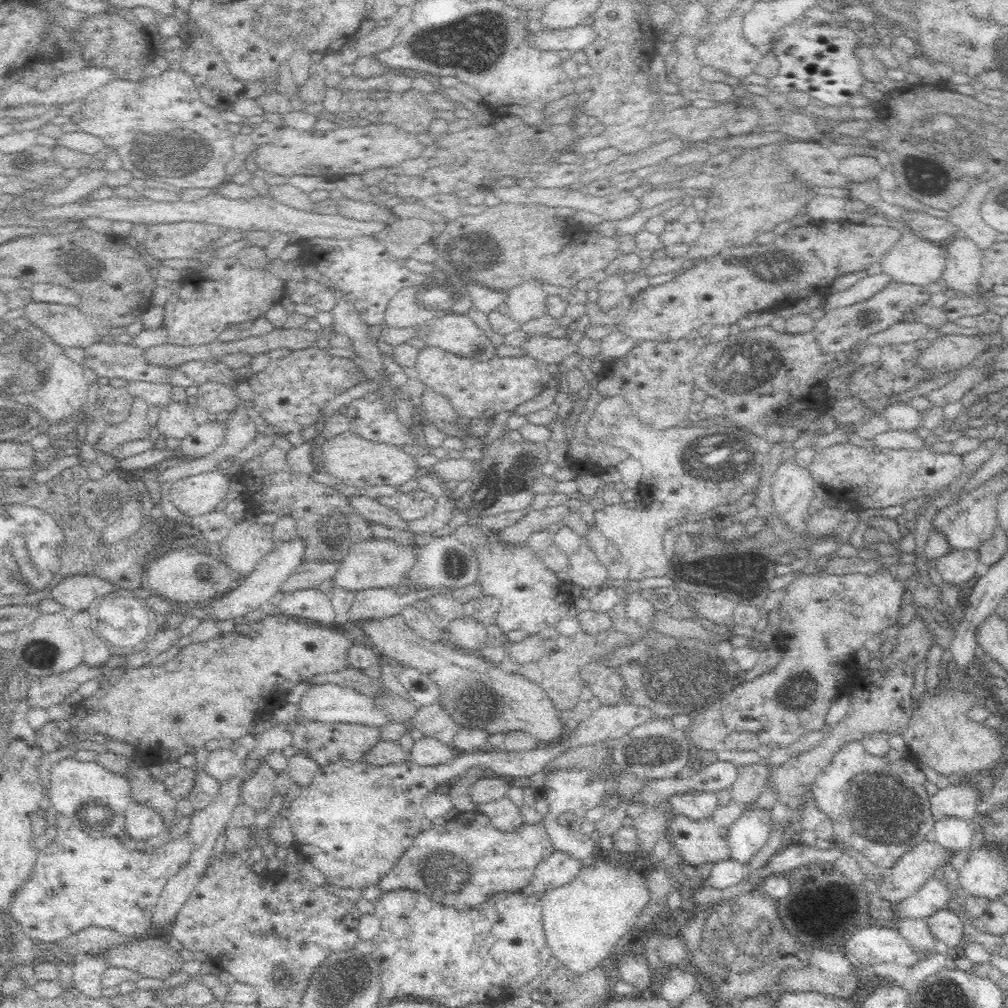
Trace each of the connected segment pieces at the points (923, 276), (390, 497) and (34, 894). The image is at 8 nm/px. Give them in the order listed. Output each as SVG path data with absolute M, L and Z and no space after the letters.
M905 228L902 238L879 260L882 270L895 282L930 287L941 278L946 266L944 252L910 234Z
M412 478L400 486L377 485L368 487L364 494L375 498L379 504L393 509L402 520L426 517L437 502L428 492L419 489L418 478Z
M58 816L58 836L56 840L46 846L42 852L38 852L36 866L30 874L30 878L25 880L24 888L18 888L13 896L14 902L10 904L10 912L20 922L20 927L24 929L24 934L28 938L34 938L34 942L42 944L60 945L60 940L64 940L72 933L86 928L88 925L97 925L100 928L111 928L128 938L143 938L150 934L152 927L152 912L155 910L156 902L160 898L164 884L168 878L180 870L184 860L188 860L191 853L191 838L189 832L184 832L176 839L170 840L166 846L152 850L152 854L142 854L142 852L128 852L116 838L100 838L94 840L86 836L80 828L70 824L66 816Z

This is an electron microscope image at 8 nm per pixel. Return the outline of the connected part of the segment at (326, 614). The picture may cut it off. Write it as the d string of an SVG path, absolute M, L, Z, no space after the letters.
M316 589L288 592L279 597L280 614L288 617L298 616L322 626L335 626L336 619L330 595Z

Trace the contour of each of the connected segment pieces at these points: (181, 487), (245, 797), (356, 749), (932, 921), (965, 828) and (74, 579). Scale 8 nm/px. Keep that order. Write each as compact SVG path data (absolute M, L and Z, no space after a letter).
M222 471L202 472L174 482L170 500L182 514L200 516L212 512L216 504L223 504L233 488L231 480Z
M260 761L256 772L246 779L241 786L242 805L254 808L256 812L267 808L274 794L274 780L277 773L270 768L266 761Z
M312 720L298 722L293 733L292 746L296 750L304 751L306 755L314 759L318 766L328 766L339 760L364 761L364 753L369 751L378 741L380 741L382 727L364 726L354 723L323 723Z
M942 909L932 913L927 917L927 923L934 938L950 948L954 948L966 941L964 923L950 909Z
M944 816L940 820L934 821L933 830L935 832L935 841L946 850L953 850L953 852L967 852L970 855L970 850L974 845L974 824L969 820L962 820L955 816Z
M96 575L68 576L51 590L51 598L61 604L64 611L70 614L80 614L87 611L95 598L121 589L115 582L101 579Z

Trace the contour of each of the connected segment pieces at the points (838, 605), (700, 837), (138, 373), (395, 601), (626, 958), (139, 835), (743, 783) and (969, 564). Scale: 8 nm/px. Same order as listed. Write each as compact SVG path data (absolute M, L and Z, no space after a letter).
M875 570L869 574L856 572L847 575L801 571L798 578L783 589L784 596L778 609L781 624L779 632L773 637L774 643L785 649L787 654L782 655L773 669L758 677L749 681L735 680L735 688L724 694L722 704L717 706L732 735L753 732L758 735L762 745L774 749L790 746L809 732L825 730L826 713L844 688L844 682L836 680L854 676L854 652L864 647L866 640L883 633L886 628L897 626L902 612L900 600L904 585L905 582L892 575L892 571Z
M674 814L670 817L666 830L668 840L677 848L683 864L698 868L702 863L714 864L730 857L728 831L718 826L712 818L692 820Z
M130 343L91 344L84 350L83 366L96 376L126 381L170 384L172 367L150 365L144 361L144 349Z
M386 587L365 588L355 592L352 607L349 610L349 622L357 625L366 620L380 620L399 614L402 608L412 606L420 594L416 591L396 593Z
M623 953L617 959L616 966L620 972L620 981L634 985L636 994L650 988L654 975L640 954Z
M132 802L125 808L124 832L130 834L132 840L146 840L156 836L164 829L161 812L146 806Z
M762 762L738 766L736 782L728 788L729 800L748 806L765 791L770 769Z
M953 550L935 560L932 570L936 570L947 584L960 585L976 576L979 552L970 550Z

